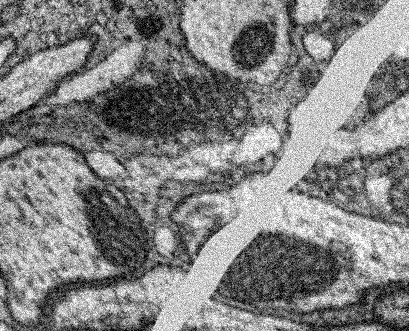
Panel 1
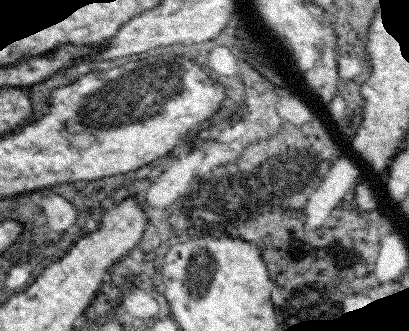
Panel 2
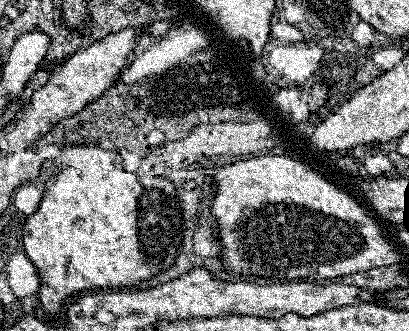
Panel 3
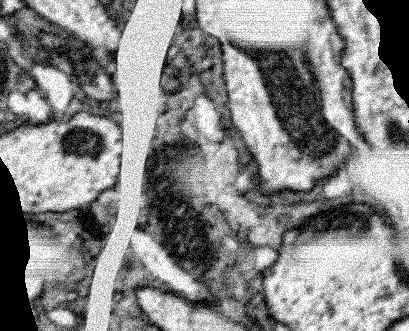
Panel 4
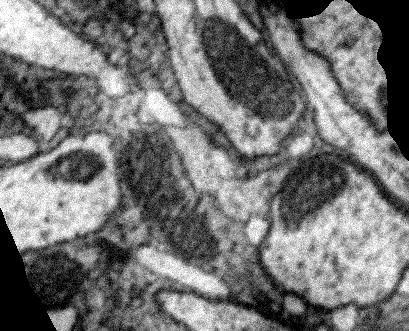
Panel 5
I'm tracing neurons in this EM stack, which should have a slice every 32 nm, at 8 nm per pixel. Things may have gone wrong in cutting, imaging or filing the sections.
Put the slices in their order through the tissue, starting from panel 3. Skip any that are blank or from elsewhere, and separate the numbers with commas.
3, 4, 5, 1, 2

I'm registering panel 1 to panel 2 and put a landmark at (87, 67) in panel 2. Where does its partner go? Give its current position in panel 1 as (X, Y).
(301, 318)

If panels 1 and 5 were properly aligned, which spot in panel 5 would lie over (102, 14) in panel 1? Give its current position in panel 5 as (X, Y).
(135, 303)

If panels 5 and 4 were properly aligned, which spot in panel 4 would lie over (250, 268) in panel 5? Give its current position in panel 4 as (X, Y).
(251, 290)

